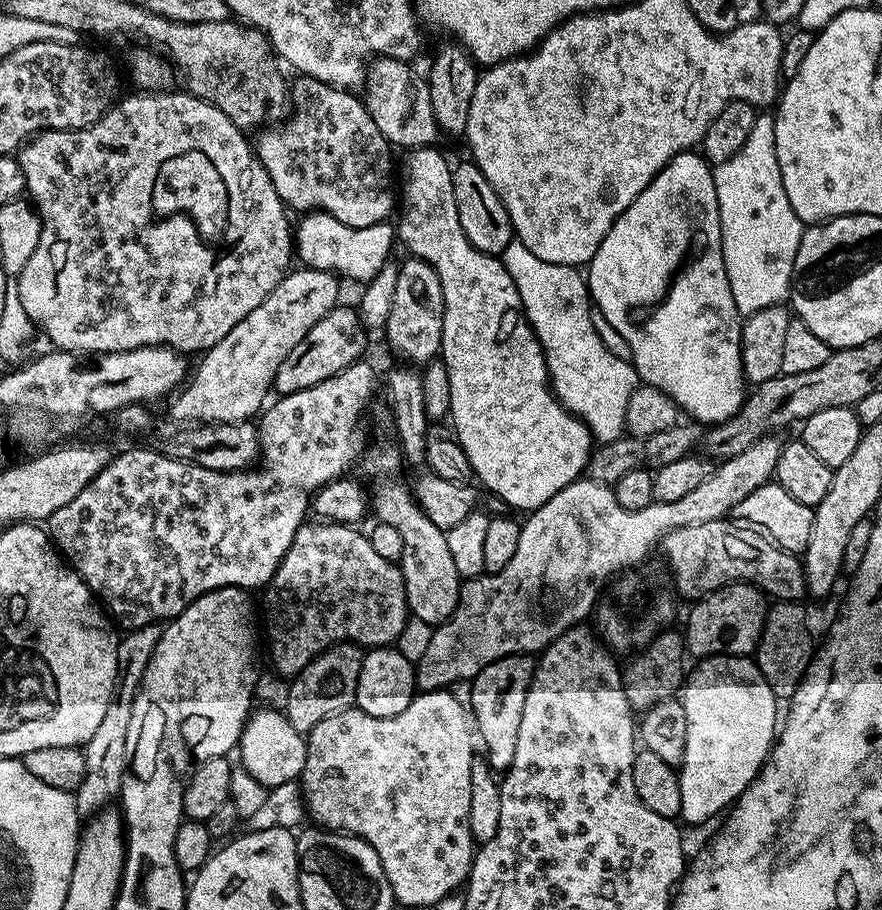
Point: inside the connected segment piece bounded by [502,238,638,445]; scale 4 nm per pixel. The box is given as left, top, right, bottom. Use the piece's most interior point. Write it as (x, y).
(587, 379)

